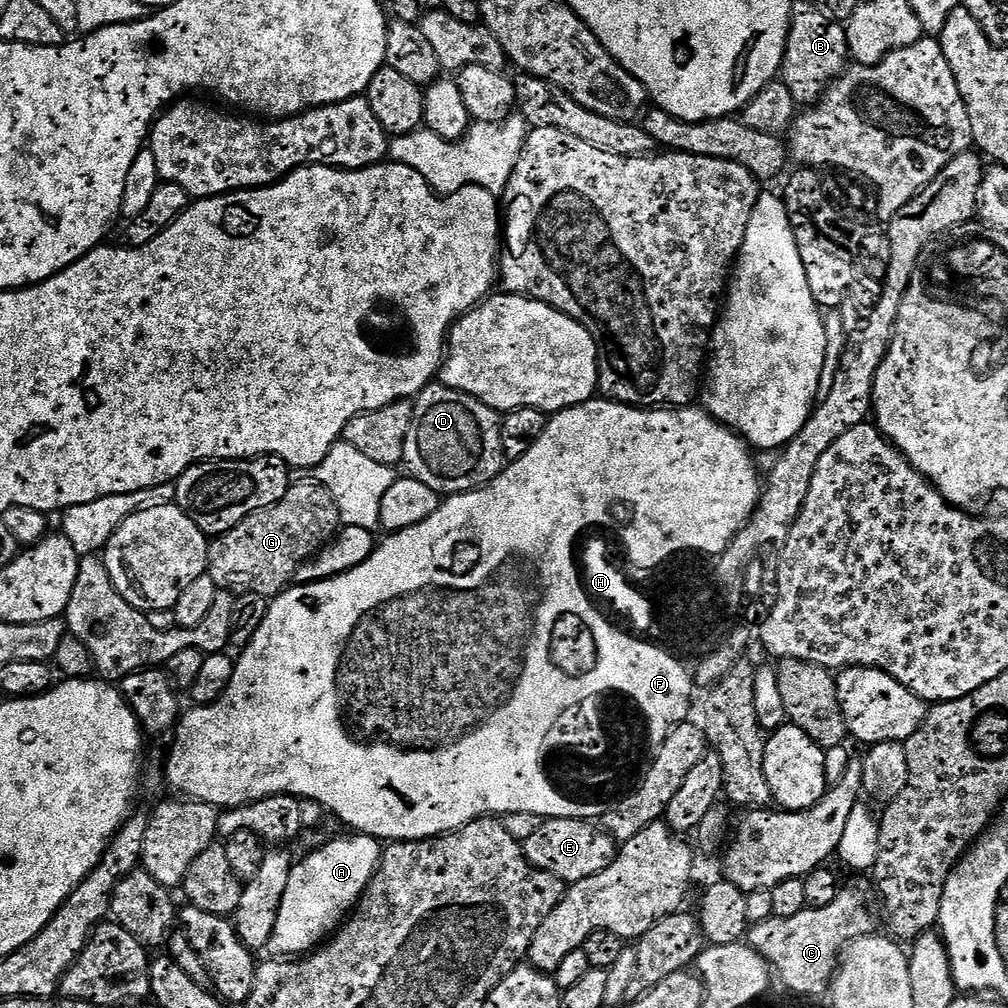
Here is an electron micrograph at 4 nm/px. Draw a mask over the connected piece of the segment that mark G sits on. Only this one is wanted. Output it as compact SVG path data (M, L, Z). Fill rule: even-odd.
M315 482L293 483L289 487L286 498L282 498L282 502L250 514L242 522L238 522L238 526L234 526L229 532L223 532L221 536L215 537L209 543L206 574L216 583L217 589L231 592L237 597L268 596L267 598L275 598L295 581L296 571L305 562L312 559L325 544L329 543L340 527L338 506L322 485Z

